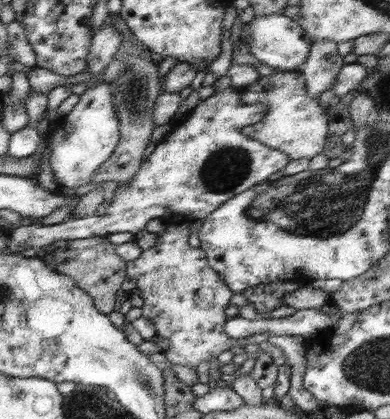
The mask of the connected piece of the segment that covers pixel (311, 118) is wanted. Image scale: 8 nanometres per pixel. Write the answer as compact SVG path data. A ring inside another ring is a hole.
M298 71L280 72L267 77L260 76L256 85L240 89L240 101L245 104L263 103L269 109L262 121L245 125L240 132L267 147L282 151L290 160L311 159L322 154L329 137L329 117L318 102L319 98L308 93L304 81L304 77Z

